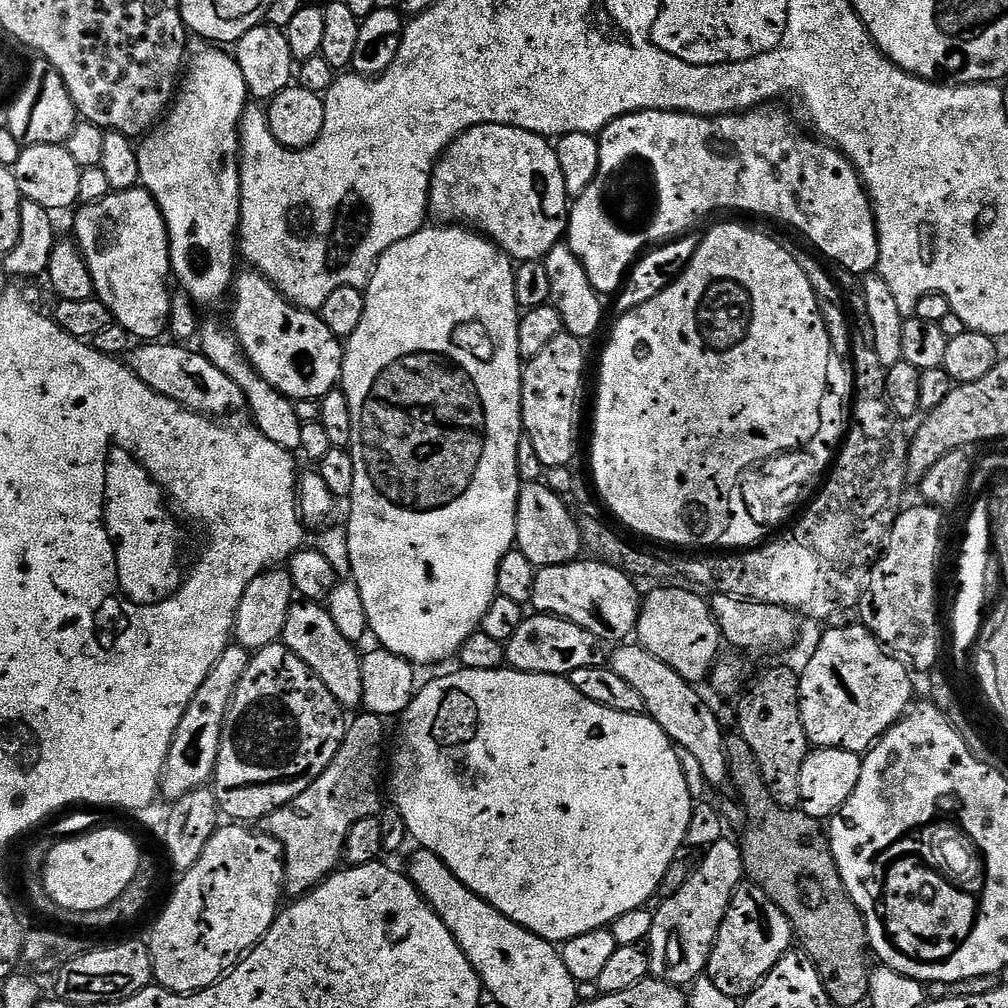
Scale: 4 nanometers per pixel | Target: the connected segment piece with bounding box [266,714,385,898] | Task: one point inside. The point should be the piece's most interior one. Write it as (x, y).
(312, 828)

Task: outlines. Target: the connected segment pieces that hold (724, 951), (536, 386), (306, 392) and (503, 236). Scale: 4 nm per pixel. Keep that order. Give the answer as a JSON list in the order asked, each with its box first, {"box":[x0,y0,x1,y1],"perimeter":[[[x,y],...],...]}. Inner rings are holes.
[{"box":[705,882,794,1000],"perimeter":[[[742,882],[737,886],[730,906],[715,931],[716,941],[710,944],[705,973],[722,994],[737,1000],[751,995],[794,944],[786,914],[782,914],[782,910],[770,902],[768,895],[751,882]]]},{"box":[520,331,585,469],"perimeter":[[[562,331],[533,360],[523,365],[520,423],[522,432],[534,446],[541,469],[571,465],[580,444],[580,415],[584,412],[585,341]]]},{"box":[231,270,344,401],"perimeter":[[[255,270],[241,271],[235,277],[232,300],[231,331],[240,344],[241,351],[252,364],[253,370],[269,383],[276,391],[288,397],[289,400],[319,401],[327,392],[333,391],[341,383],[340,368],[344,364],[344,350],[341,341],[330,334],[330,326],[322,322],[315,311],[298,308],[291,303],[277,285],[272,284],[267,276]]]},{"box":[428,124,570,262],"perimeter":[[[479,124],[470,130],[460,133],[447,148],[444,155],[436,161],[432,170],[432,185],[428,191],[428,211],[433,217],[437,216],[437,221],[445,225],[467,226],[482,236],[487,236],[500,247],[507,256],[512,257],[513,261],[523,262],[529,260],[543,260],[544,255],[549,252],[555,244],[561,243],[565,239],[568,227],[568,213],[570,211],[570,197],[566,190],[566,182],[562,178],[562,166],[558,166],[555,147],[545,137],[527,132],[514,126],[505,124]]]}]

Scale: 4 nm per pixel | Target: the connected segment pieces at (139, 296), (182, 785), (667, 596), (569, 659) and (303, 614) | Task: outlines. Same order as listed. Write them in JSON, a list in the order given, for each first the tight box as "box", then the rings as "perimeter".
[{"box":[74,186,173,341],"perimeter":[[[143,186],[125,192],[111,191],[106,198],[98,202],[83,205],[76,214],[74,243],[80,249],[90,270],[90,278],[96,287],[95,299],[103,302],[110,310],[113,321],[117,325],[121,324],[130,335],[137,336],[137,341],[159,341],[163,337],[160,335],[167,333],[170,328],[173,293],[168,292],[168,282],[170,283],[173,273],[166,222],[154,198]]]},{"box":[161,644,251,801],"perimeter":[[[230,644],[191,700],[186,714],[183,715],[182,721],[178,724],[178,730],[175,731],[170,754],[167,755],[167,766],[161,776],[161,795],[164,798],[167,797],[168,801],[178,801],[192,791],[205,787],[213,779],[217,766],[218,750],[221,748],[221,734],[224,729],[225,716],[228,713],[229,704],[236,692],[238,682],[241,681],[242,675],[249,668],[251,657],[249,649],[237,644]]]},{"box":[634,586,722,681],"perimeter":[[[688,586],[676,587],[680,588],[656,588],[643,597],[634,636],[641,648],[650,650],[654,658],[670,666],[683,680],[707,681],[722,649],[720,627],[712,617],[709,601],[699,591]]]},{"box":[506,613,608,675],"perimeter":[[[533,613],[525,618],[522,626],[518,626],[514,638],[506,641],[506,664],[519,672],[568,675],[576,669],[603,667],[608,658],[603,648],[596,636],[568,620]]]},{"box":[282,603,363,709],"perimeter":[[[293,603],[286,618],[282,642],[295,656],[302,658],[302,662],[306,662],[308,669],[324,683],[326,690],[330,690],[330,694],[334,694],[334,698],[340,703],[341,708],[359,709],[363,705],[361,653],[358,651],[357,645],[342,638],[338,626],[334,626],[334,618],[330,618],[324,604]]]}]

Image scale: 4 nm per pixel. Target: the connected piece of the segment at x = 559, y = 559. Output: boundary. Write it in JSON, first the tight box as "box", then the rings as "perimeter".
{"box":[515,482,581,569],"perimeter":[[[544,482],[525,483],[520,489],[516,507],[516,542],[515,547],[537,569],[555,564],[571,564],[581,555],[580,531],[576,525],[577,517],[568,513],[563,499],[558,497]]]}

